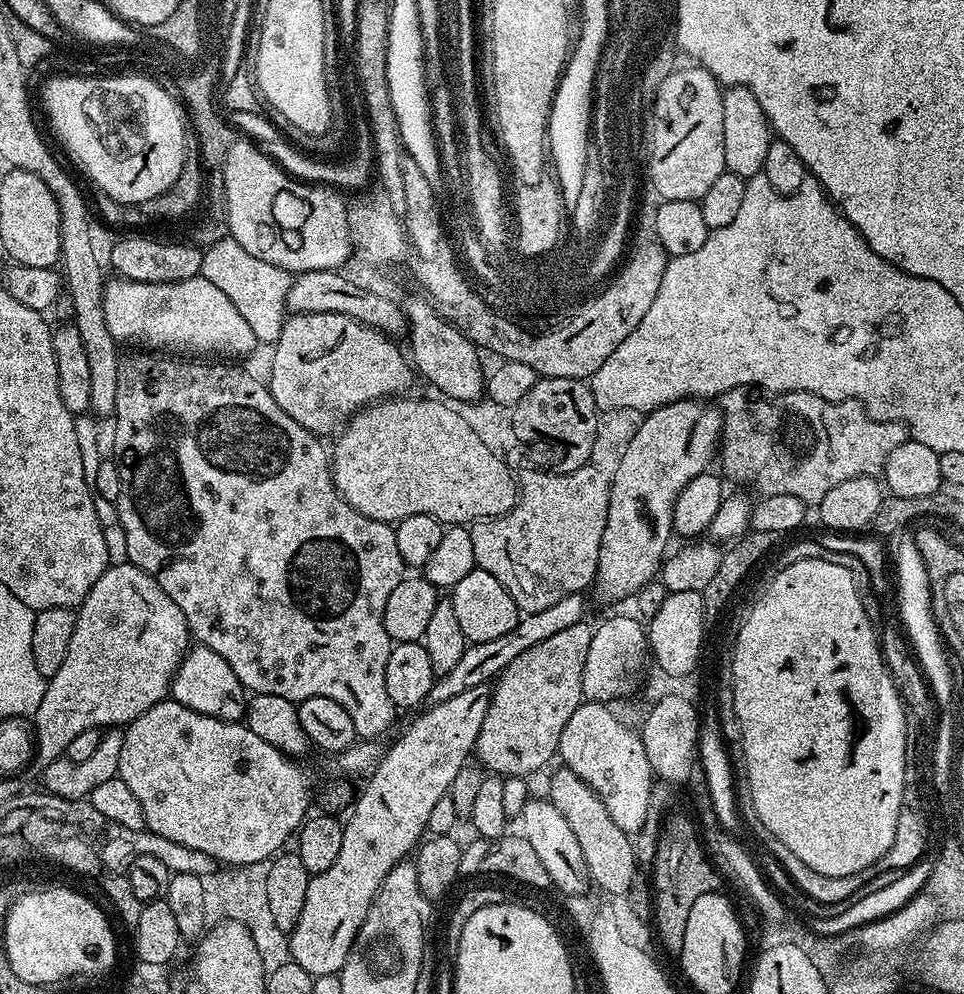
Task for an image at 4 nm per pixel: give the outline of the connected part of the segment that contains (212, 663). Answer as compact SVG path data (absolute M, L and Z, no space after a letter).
M202 643L189 647L184 661L178 666L175 678L172 679L170 696L182 706L210 718L240 722L246 716L246 690L242 682L238 682L238 674L230 670L226 658L214 654L214 650Z

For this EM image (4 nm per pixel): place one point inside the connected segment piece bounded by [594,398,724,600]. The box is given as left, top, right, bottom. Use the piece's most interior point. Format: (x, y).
(675, 443)

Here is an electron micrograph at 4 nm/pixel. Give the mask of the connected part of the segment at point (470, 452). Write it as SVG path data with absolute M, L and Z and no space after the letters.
M401 394L395 398L385 398L377 400L375 404L369 404L366 408L361 408L347 424L344 425L342 431L335 437L336 452L331 457L332 461L332 481L336 484L336 489L342 494L342 498L346 498L346 502L350 502L350 506L354 506L354 510L358 510L362 514L366 514L366 518L374 518L375 520L387 520L389 522L399 522L410 518L414 514L426 514L433 516L434 519L440 521L445 526L468 526L473 522L479 522L485 518L493 516L505 516L511 508L516 504L518 495L518 485L513 469L507 468L503 464L501 457L485 446L478 439L478 434L474 434L474 430L470 430L470 425L462 418L462 414L455 407L449 406L443 399L436 400L415 400L412 394Z

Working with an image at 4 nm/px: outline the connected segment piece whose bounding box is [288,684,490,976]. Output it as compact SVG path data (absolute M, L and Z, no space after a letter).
M479 684L470 690L462 690L462 694L454 694L454 698L435 701L431 705L433 708L425 707L419 713L421 716L389 746L388 753L375 761L370 772L372 777L365 782L361 792L359 789L347 813L348 820L343 821L342 847L337 860L331 864L330 870L322 870L322 874L312 876L306 886L306 906L302 906L302 915L288 936L291 963L302 966L302 970L311 976L335 976L339 973L386 874L390 874L394 866L405 863L413 849L421 843L438 798L449 795L454 776L469 763L468 755L473 755L476 740L480 737L489 699L489 685Z

